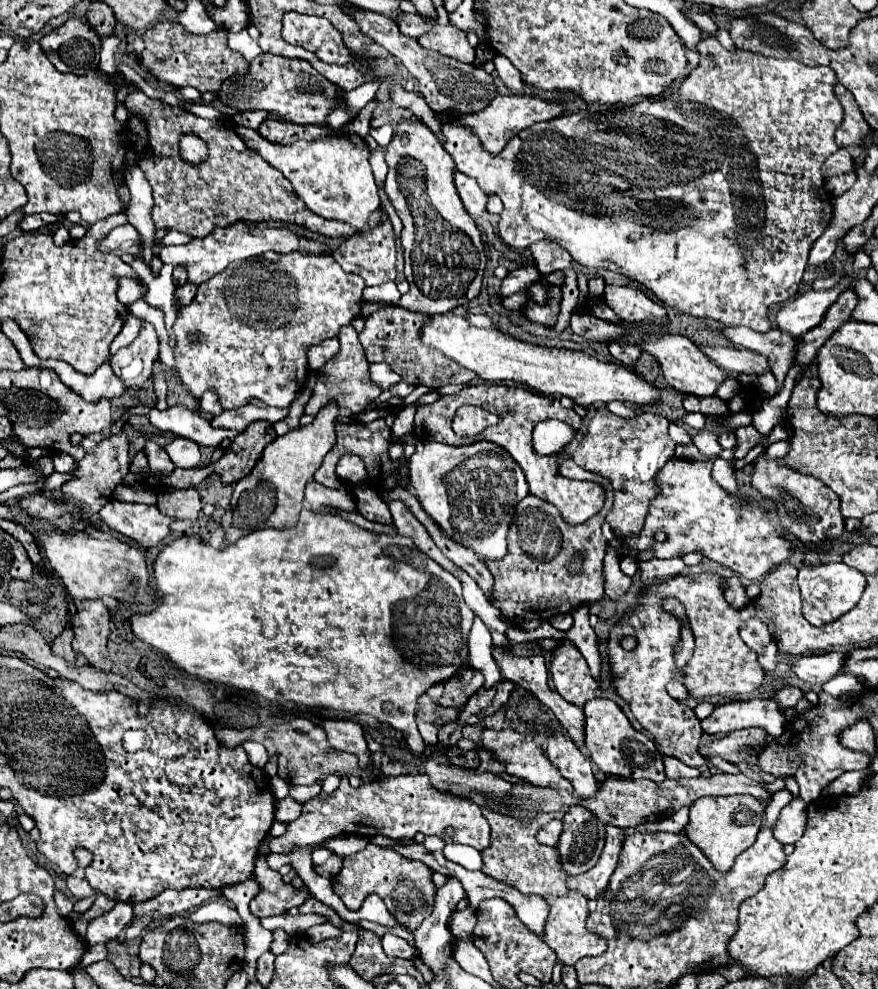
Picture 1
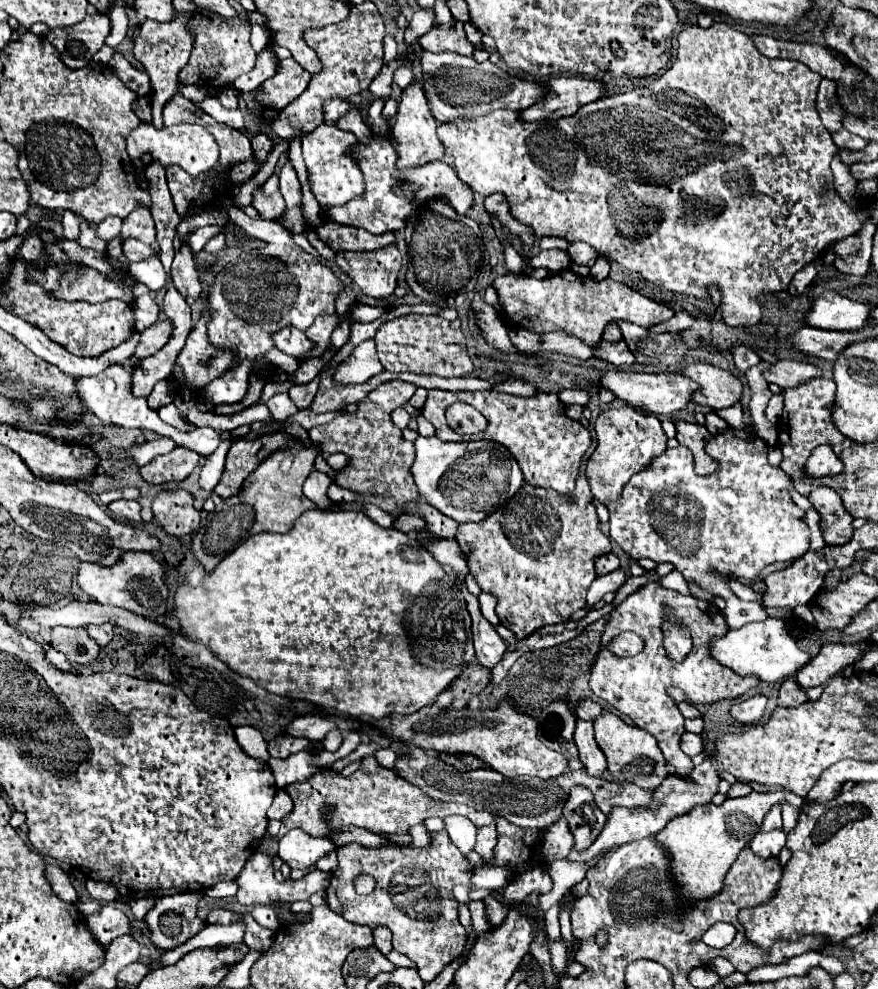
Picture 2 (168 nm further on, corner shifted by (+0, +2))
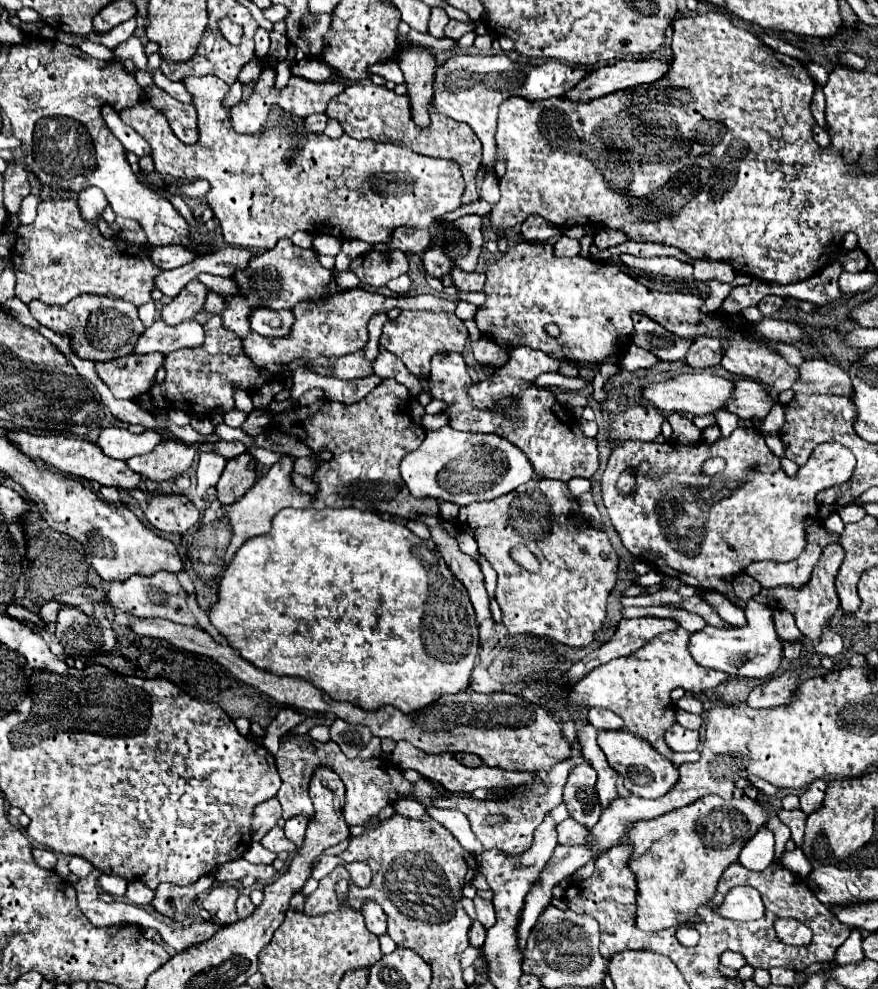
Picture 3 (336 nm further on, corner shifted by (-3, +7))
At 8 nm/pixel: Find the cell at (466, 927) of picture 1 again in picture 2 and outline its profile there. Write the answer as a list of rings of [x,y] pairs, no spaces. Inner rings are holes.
[[[483,900],[477,902],[469,902],[469,910],[471,910],[471,932],[475,936],[483,936],[485,932],[489,932],[489,924],[485,920],[485,908],[483,908]]]

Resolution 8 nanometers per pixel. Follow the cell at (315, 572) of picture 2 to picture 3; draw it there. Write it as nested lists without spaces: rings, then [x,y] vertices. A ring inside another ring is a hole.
[[[352,507],[350,509],[322,509],[322,511],[282,509],[278,515],[274,515],[272,531],[266,535],[248,539],[248,543],[240,547],[232,563],[226,567],[220,579],[220,599],[210,609],[210,621],[228,639],[230,647],[238,649],[240,655],[252,665],[256,665],[258,669],[272,671],[274,675],[302,677],[310,681],[316,689],[328,693],[334,701],[356,703],[364,711],[378,711],[384,705],[394,705],[396,709],[408,713],[408,711],[426,707],[428,703],[434,703],[444,693],[464,691],[470,685],[472,669],[474,669],[474,663],[478,659],[478,649],[480,649],[476,613],[472,609],[468,591],[450,573],[436,543],[432,539],[424,541],[416,537],[402,523],[382,519],[378,513],[372,513],[372,511],[356,511]]]

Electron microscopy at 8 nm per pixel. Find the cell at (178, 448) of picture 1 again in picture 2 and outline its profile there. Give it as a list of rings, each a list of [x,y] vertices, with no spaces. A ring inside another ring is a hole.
[[[155,438],[155,440],[145,442],[143,446],[131,448],[129,454],[133,456],[133,460],[135,460],[139,466],[145,466],[145,464],[149,464],[155,456],[169,454],[173,448],[177,448],[177,444],[175,444],[171,438]]]

